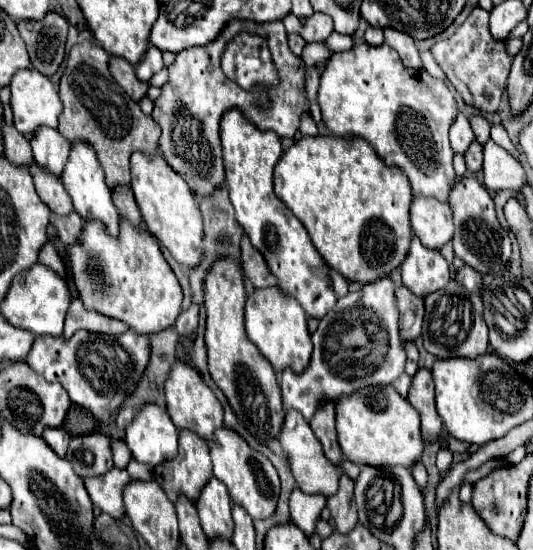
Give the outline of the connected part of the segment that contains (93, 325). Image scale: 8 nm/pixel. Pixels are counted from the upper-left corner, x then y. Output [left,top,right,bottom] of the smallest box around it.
[63,300,127,336]

